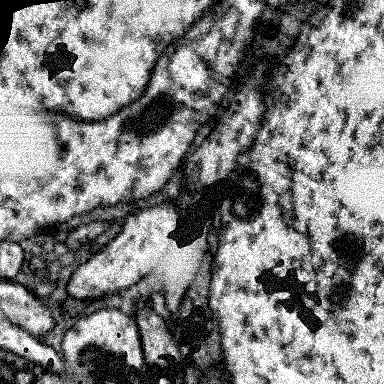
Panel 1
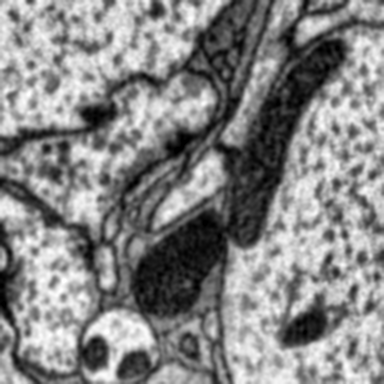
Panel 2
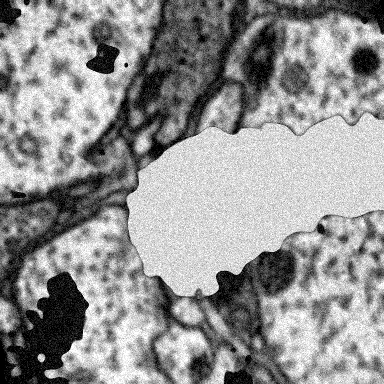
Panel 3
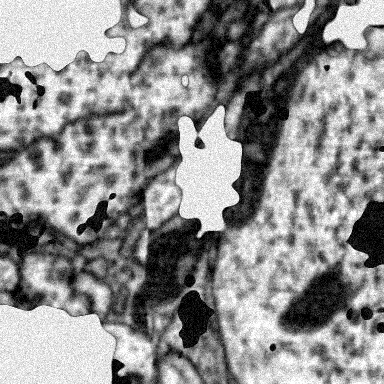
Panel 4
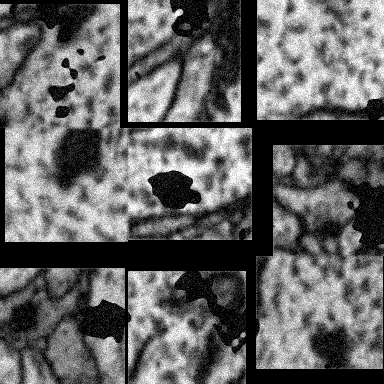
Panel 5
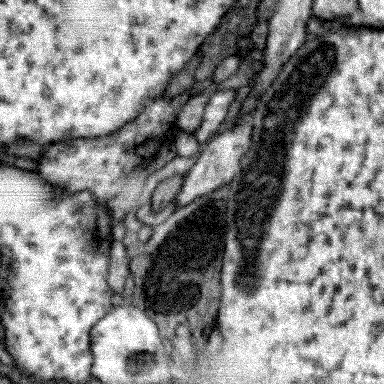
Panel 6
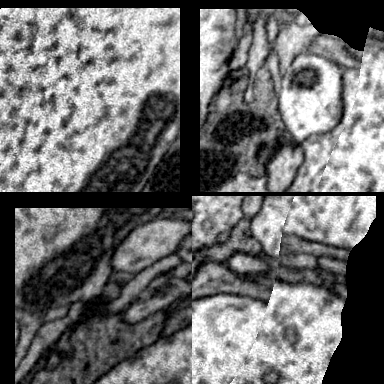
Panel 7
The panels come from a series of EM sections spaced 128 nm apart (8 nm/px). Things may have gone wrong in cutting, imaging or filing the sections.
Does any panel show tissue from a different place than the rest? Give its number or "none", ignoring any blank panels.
none

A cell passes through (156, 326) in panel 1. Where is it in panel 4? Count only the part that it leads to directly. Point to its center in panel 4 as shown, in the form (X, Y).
(180, 377)

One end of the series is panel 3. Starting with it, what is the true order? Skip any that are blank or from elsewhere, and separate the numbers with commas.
3, 7, 6, 2, 4, 5, 1

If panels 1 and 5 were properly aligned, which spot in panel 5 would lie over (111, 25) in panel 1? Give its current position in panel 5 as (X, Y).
(372, 28)

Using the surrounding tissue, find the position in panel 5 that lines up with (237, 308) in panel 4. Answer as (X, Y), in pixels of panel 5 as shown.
(113, 347)

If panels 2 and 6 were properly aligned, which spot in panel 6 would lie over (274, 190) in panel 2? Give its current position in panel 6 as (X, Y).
(274, 190)

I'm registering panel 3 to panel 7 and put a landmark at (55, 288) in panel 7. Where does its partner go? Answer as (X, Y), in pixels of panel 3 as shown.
(255, 42)

